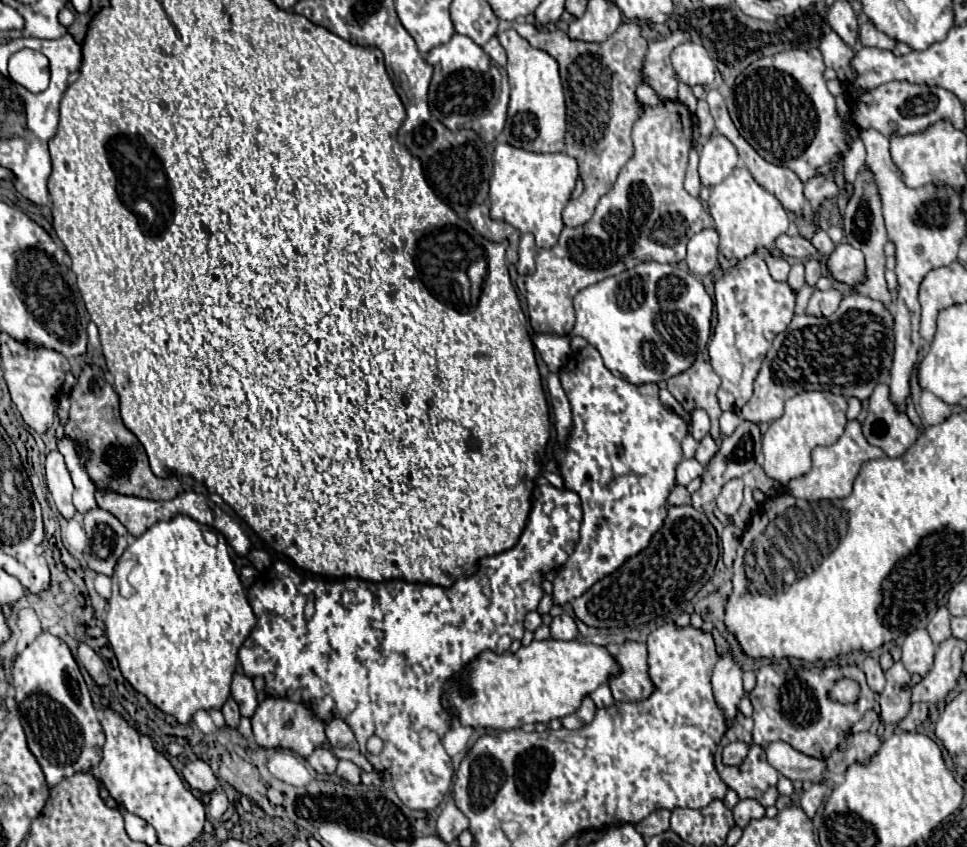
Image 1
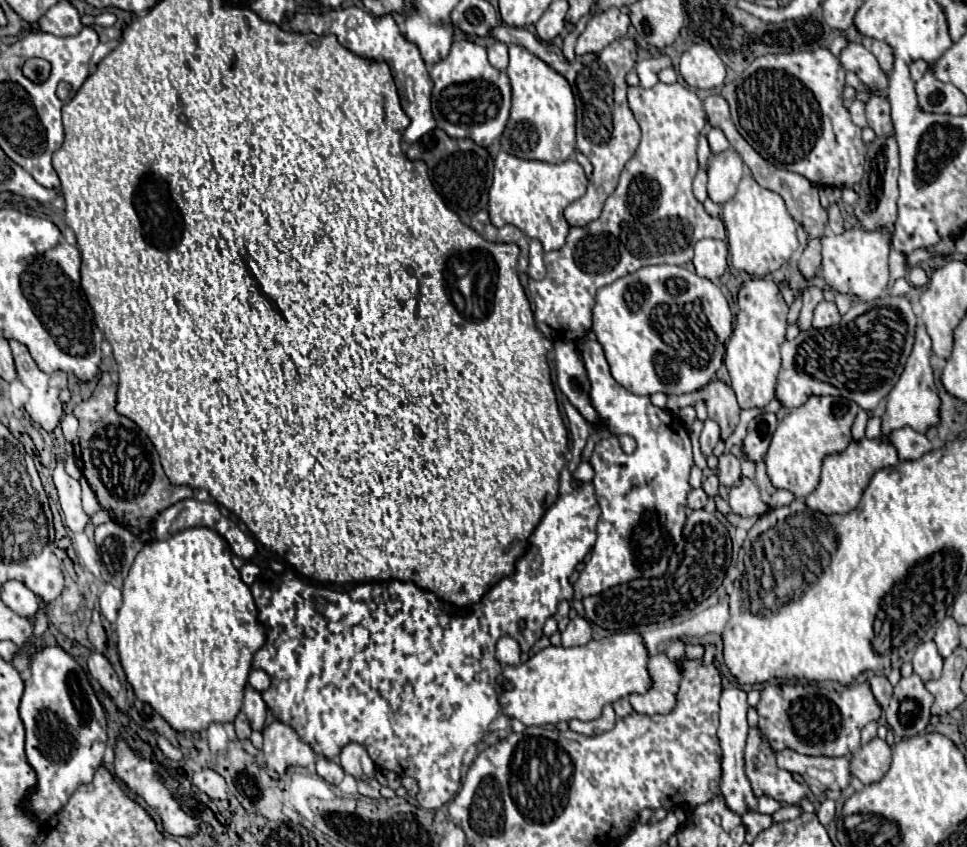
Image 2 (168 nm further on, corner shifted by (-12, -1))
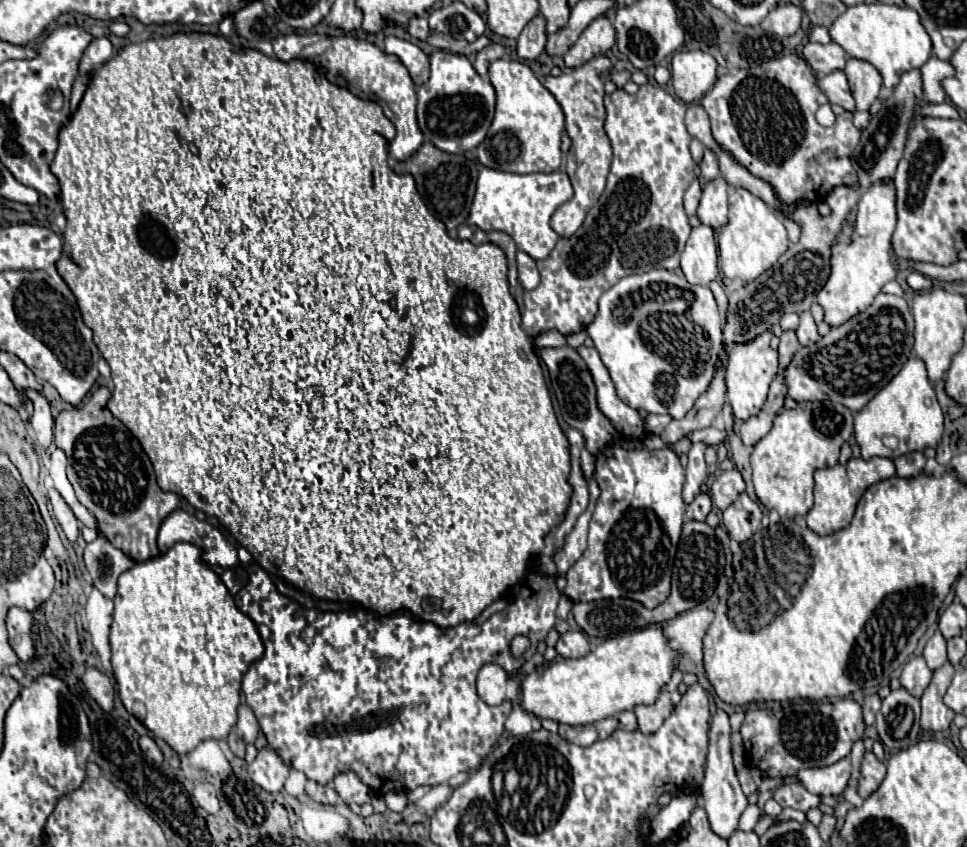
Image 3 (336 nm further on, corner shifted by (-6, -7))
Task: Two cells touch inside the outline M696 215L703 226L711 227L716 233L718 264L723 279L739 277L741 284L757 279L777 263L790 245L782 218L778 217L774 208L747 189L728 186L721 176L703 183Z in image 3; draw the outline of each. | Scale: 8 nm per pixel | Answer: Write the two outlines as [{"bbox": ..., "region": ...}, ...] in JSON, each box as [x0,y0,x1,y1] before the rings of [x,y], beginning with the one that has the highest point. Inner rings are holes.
[{"bbox":[696,176,728,234],"region":[[[719,176],[713,181],[702,185],[702,197],[696,215],[703,226],[709,226],[714,233],[719,234],[722,227],[728,222],[728,184],[723,177]]]},{"bbox":[716,186,790,284],"region":[[[728,186],[728,222],[716,234],[716,241],[721,277],[739,277],[741,284],[757,279],[764,271],[773,267],[790,245],[782,218],[778,217],[774,208],[747,189],[732,186]]]}]

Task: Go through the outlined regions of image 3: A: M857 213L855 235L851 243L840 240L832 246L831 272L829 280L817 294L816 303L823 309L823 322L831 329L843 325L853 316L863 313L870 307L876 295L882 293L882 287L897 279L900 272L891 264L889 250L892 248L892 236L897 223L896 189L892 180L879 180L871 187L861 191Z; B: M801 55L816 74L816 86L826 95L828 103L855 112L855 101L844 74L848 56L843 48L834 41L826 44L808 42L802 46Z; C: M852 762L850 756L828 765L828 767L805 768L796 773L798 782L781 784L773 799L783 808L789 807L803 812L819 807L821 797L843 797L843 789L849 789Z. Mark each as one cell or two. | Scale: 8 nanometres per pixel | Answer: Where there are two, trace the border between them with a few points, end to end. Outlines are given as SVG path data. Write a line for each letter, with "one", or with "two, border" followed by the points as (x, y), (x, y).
A: one
B: two, border (843, 70), (830, 70), (816, 76)
C: two, border (798, 782), (811, 792), (821, 796)

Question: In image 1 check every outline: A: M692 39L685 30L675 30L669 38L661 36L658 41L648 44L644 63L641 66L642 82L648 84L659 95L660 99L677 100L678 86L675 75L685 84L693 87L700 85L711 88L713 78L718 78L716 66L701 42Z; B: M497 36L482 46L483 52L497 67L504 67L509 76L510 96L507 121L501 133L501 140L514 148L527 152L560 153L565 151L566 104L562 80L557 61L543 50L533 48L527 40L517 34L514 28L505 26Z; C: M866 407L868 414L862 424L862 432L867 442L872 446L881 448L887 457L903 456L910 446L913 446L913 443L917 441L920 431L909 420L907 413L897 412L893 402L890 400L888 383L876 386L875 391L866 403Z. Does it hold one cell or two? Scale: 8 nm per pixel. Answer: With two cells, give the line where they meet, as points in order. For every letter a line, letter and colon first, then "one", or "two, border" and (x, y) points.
A: two, border (692, 39), (679, 43), (669, 55), (672, 69), (676, 74)
B: two, border (497, 36), (498, 42), (506, 53), (506, 63), (504, 66)
C: one

